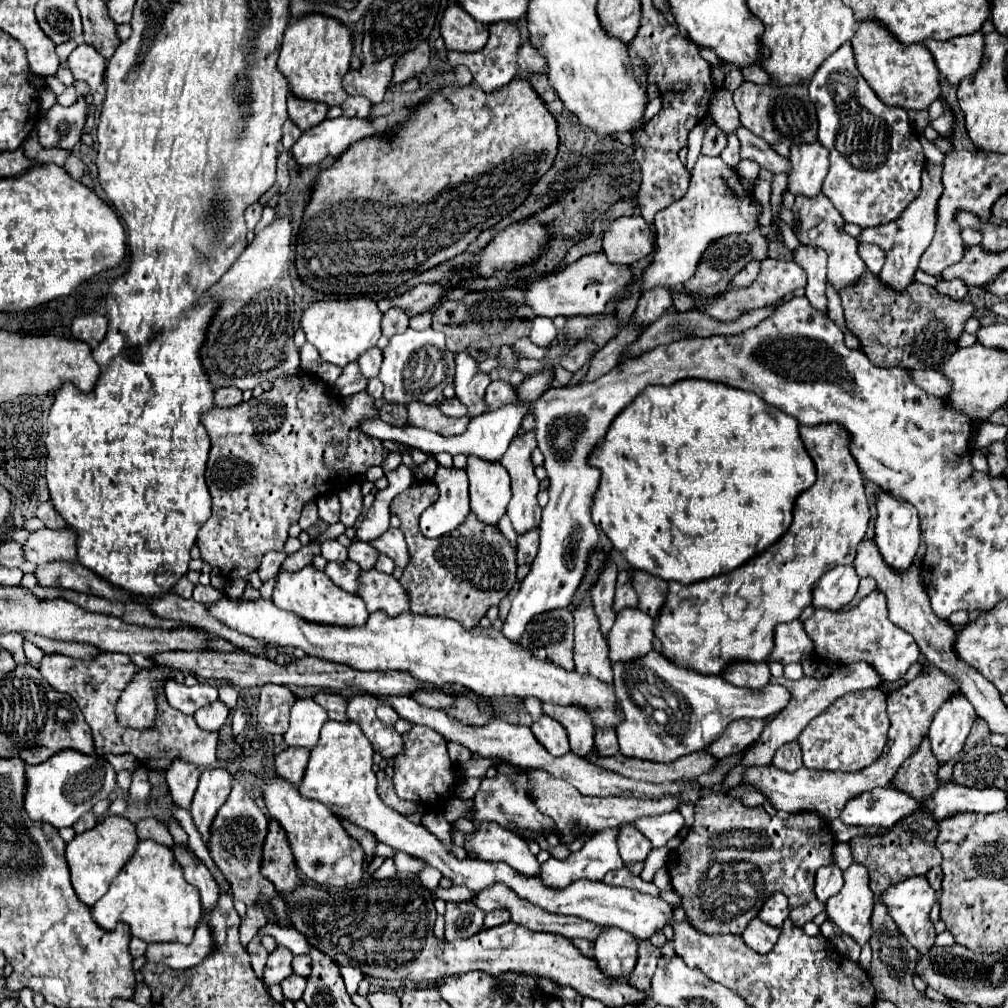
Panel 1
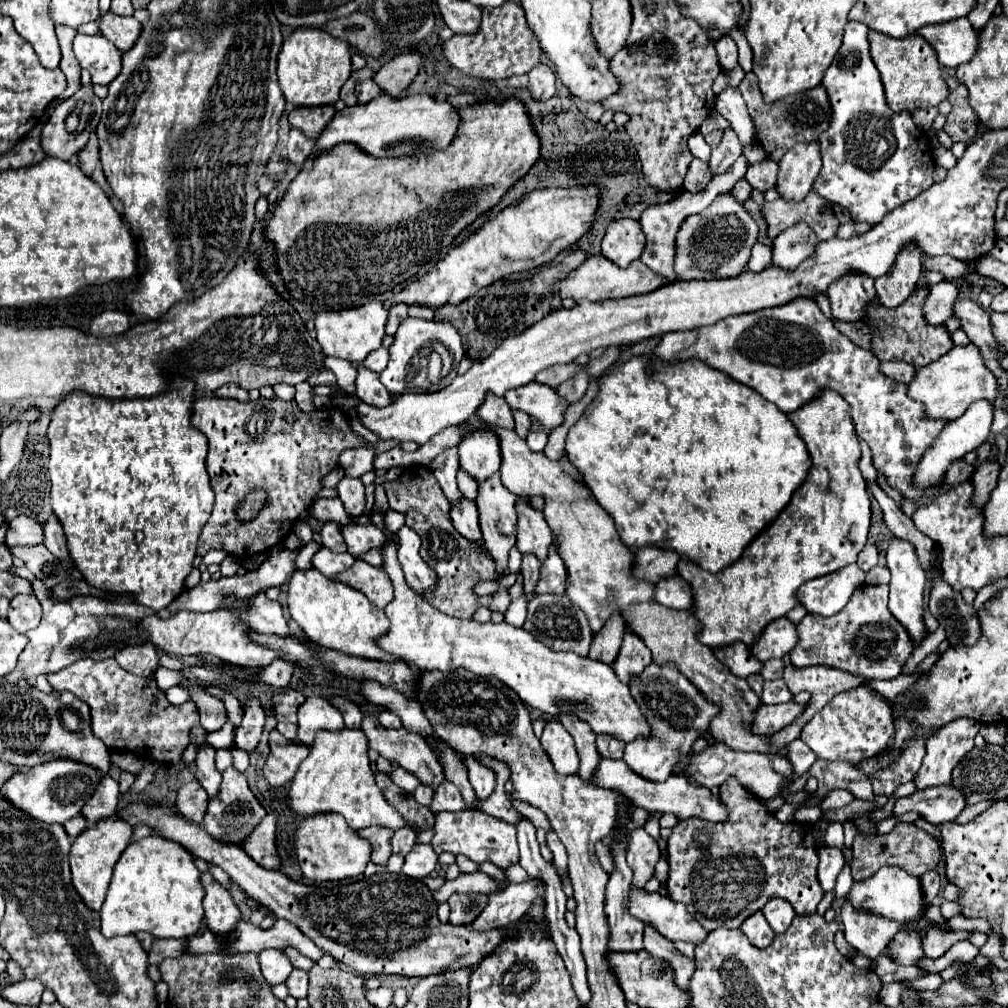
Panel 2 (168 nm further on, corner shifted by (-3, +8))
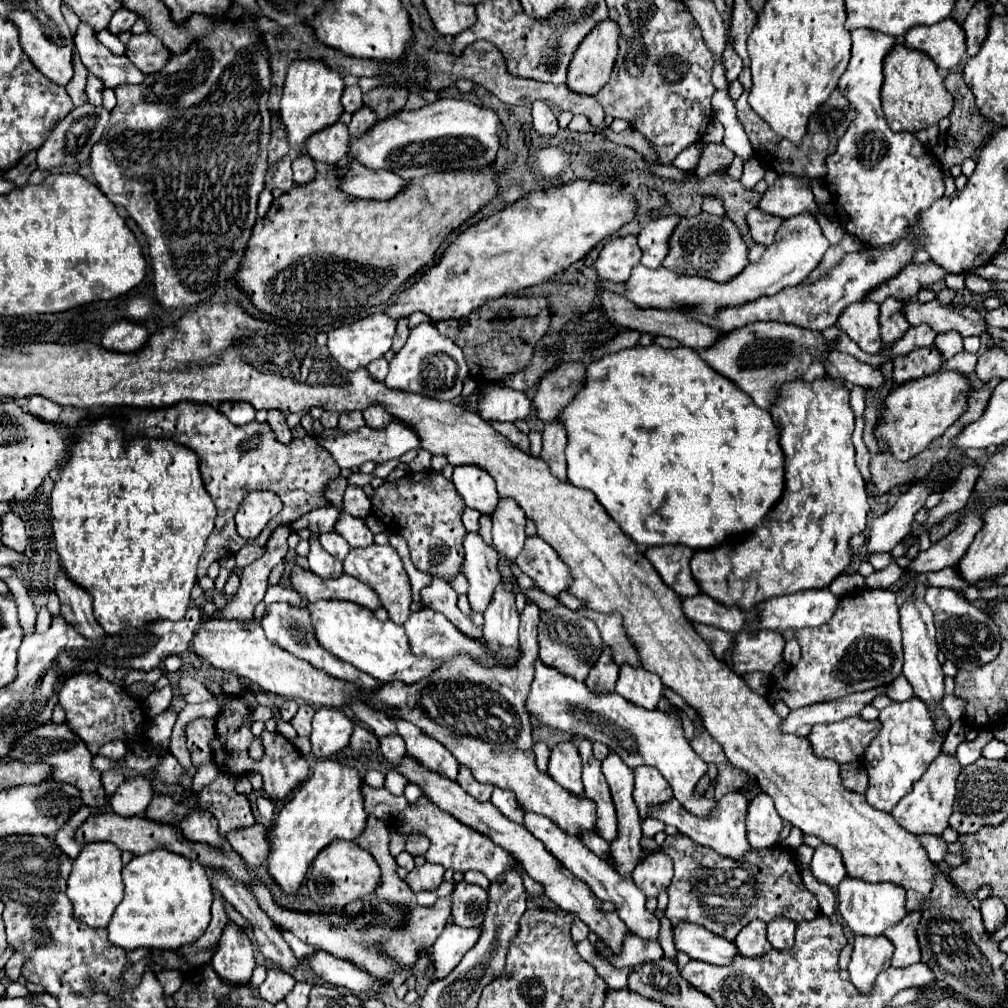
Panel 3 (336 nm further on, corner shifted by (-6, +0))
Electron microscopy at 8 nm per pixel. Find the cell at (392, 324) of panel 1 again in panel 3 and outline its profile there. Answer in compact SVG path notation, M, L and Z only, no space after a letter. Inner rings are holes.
M402 318L402 320L398 320L398 330L396 330L396 336L394 336L394 344L392 344L392 350L394 352L400 352L402 350L402 346L406 344L406 340L408 340L408 320L406 318Z

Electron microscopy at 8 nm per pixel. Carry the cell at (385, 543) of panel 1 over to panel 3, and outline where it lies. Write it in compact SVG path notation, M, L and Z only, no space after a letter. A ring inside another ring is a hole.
M436 578L436 580L432 580L430 586L426 586L420 592L420 596L422 596L424 606L442 612L456 628L460 628L462 634L466 634L468 638L482 638L482 628L474 626L472 620L458 610L458 606L456 606L458 594L454 592L454 588L448 582L444 582L442 578Z

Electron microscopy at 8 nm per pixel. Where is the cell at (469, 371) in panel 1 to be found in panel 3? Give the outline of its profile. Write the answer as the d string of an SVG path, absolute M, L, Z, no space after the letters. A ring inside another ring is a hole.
M508 422L508 424L492 424L492 428L494 428L496 432L500 432L502 436L506 436L506 438L508 438L514 446L518 446L522 452L530 454L530 442L528 442L528 436L522 434L512 422Z

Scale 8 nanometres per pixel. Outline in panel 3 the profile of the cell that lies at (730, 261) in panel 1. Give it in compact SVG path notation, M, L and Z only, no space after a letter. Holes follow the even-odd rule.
M700 212L690 218L682 218L678 226L674 228L670 240L668 240L670 252L664 258L664 268L672 268L680 274L690 276L704 276L710 280L732 280L732 276L738 276L742 268L748 264L748 248L738 232L738 228L724 216L712 216L708 212Z

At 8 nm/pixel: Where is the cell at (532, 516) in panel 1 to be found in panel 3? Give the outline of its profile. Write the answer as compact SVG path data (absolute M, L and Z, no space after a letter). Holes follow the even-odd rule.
M538 536L536 538L526 538L526 546L524 550L518 554L516 558L516 564L518 568L528 574L534 584L538 588L542 588L544 592L548 592L548 596L558 596L560 592L568 592L568 588L572 586L572 574L570 574L570 568L560 560L560 556L550 548L550 544L542 542Z

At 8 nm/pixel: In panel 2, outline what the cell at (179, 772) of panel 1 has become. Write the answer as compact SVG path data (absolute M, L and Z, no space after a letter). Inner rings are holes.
M191 780L187 782L185 786L179 788L177 792L177 810L181 816L185 816L189 822L201 822L203 820L203 814L205 814L205 808L207 808L207 796L205 796L205 790L201 788L201 784L197 780Z

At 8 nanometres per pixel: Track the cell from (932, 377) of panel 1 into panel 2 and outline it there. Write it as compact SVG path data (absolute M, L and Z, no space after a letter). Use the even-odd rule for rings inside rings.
M883 362L881 372L885 372L885 376L889 376L897 382L909 384L915 378L917 368L913 368L913 364L905 364L905 362Z

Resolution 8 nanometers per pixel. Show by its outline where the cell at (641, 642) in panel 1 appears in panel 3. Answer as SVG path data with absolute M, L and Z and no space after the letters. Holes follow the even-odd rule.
M624 664L624 668L620 668L620 678L614 692L636 706L654 710L662 696L662 682L654 672Z

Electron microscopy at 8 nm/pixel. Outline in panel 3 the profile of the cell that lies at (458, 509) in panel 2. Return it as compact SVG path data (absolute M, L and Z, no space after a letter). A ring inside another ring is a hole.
M468 532L464 538L464 550L466 560L462 564L462 572L470 582L468 600L472 610L484 612L492 600L492 594L496 586L500 584L500 572L498 572L498 552L484 544L484 540Z

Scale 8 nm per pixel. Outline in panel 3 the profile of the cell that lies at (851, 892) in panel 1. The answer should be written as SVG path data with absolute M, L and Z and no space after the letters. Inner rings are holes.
M856 936L854 952L848 964L850 982L856 990L868 996L874 990L876 976L890 968L892 960L892 942L884 936Z

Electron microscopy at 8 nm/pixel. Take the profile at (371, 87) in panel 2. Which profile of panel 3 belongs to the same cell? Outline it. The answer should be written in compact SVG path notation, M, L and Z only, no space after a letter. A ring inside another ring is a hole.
M360 108L352 114L352 122L348 126L352 138L362 138L376 124L376 114L370 108Z

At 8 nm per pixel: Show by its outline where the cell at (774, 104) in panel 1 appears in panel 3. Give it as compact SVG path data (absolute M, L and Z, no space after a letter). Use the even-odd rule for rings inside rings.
M834 90L832 96L822 104L822 108L812 116L812 120L808 124L808 136L804 136L804 144L798 146L798 144L792 144L790 140L776 136L768 128L768 124L764 120L760 120L760 116L756 116L752 106L748 104L748 92L742 92L742 96L736 102L736 108L738 108L738 120L742 122L744 132L748 134L756 156L760 160L764 160L764 164L768 164L776 172L808 176L814 180L822 180L826 176L826 158L836 152L838 140L842 138L842 134L846 132L850 122L856 118L856 108L846 100L842 90Z

